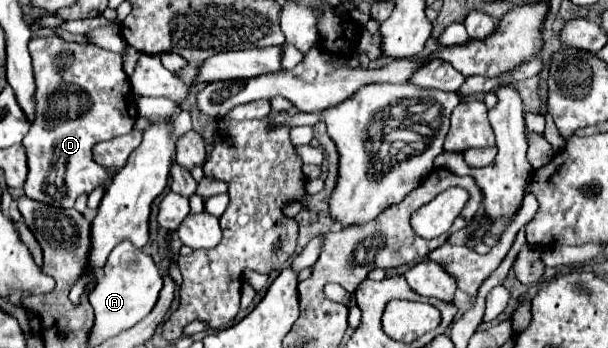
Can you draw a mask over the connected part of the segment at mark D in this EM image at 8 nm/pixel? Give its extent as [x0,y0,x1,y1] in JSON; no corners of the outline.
[22,36,138,208]

